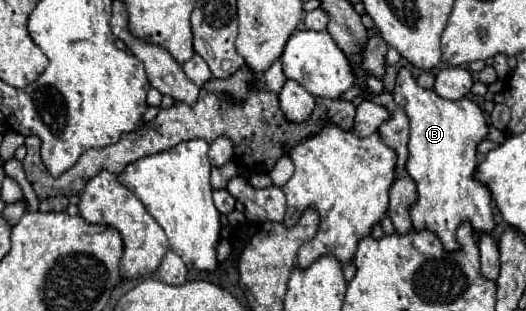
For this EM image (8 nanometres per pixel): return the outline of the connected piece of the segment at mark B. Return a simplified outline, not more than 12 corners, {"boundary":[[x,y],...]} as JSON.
{"boundary":[[408,69],[394,101],[410,119],[414,229],[450,253],[466,221],[496,227],[474,179],[488,135],[478,105],[422,89]]}

